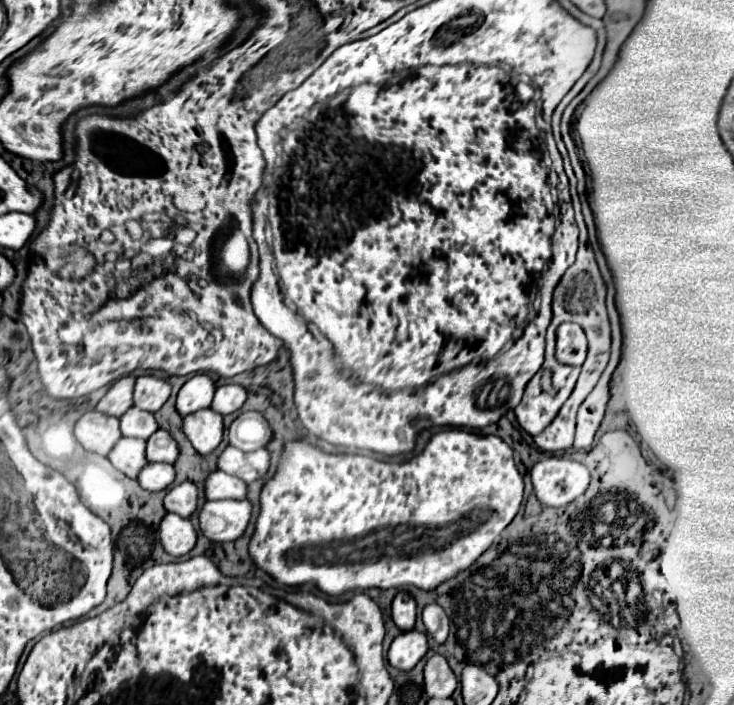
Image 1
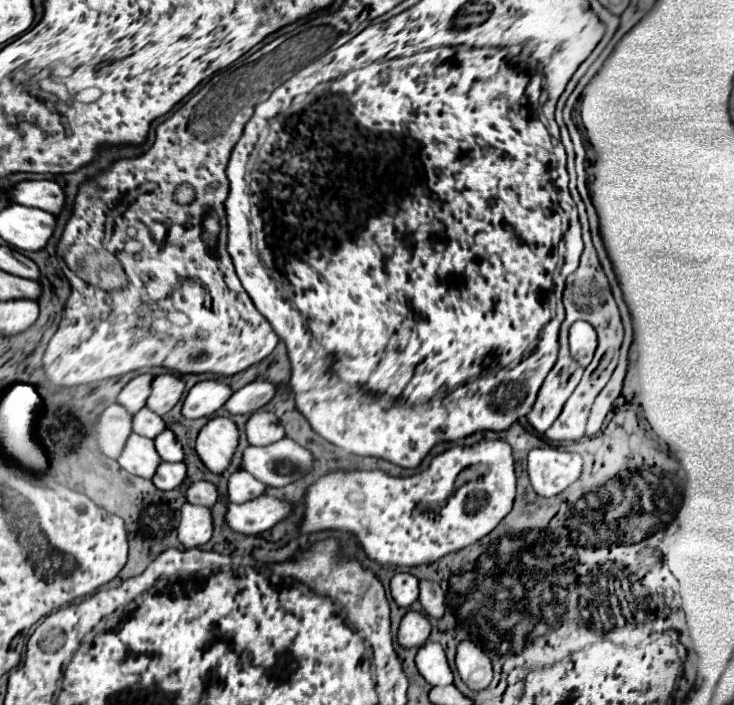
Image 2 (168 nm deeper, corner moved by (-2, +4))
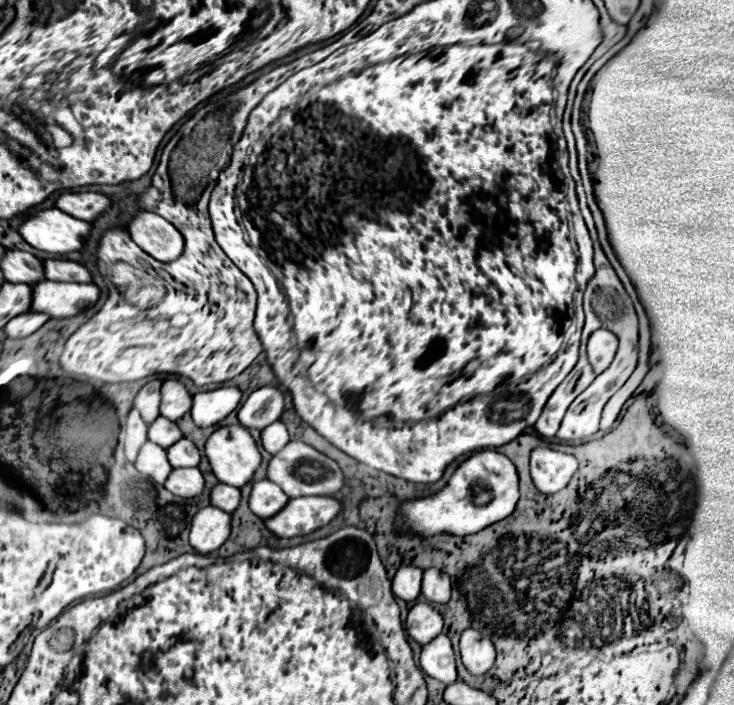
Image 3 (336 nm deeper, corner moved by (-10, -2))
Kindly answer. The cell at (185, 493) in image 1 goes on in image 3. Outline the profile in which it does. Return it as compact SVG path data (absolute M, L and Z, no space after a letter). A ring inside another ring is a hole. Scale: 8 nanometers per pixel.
M218 483L210 493L210 505L218 507L226 513L234 513L238 503L240 503L240 489L236 489L236 487Z

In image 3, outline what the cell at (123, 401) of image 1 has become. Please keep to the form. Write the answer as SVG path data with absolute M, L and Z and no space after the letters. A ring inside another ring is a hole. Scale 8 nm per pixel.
M152 379L148 381L134 397L134 409L140 411L142 419L146 423L152 423L160 413L158 413L158 405L160 405L160 387L162 387L162 379Z

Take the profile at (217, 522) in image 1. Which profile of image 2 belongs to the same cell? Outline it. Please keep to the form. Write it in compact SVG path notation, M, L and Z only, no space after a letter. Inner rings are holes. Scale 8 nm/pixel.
M262 495L242 505L230 503L228 513L226 513L226 523L234 531L248 533L248 535L260 535L272 529L276 523L284 521L290 513L292 513L290 501Z

